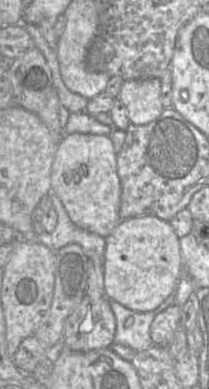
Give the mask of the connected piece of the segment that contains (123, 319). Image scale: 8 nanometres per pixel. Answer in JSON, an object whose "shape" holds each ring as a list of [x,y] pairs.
{"shape":[[[177,286],[156,309],[149,312],[135,312],[115,300],[109,300],[115,317],[116,329],[113,343],[143,351],[153,345],[150,336],[150,326],[156,315],[170,307],[175,302]]]}

